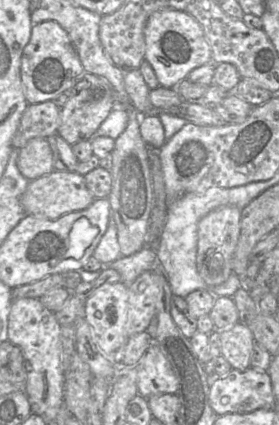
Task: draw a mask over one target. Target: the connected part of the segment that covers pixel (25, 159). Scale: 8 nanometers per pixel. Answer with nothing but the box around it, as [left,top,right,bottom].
[17,138,54,181]

